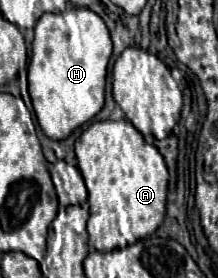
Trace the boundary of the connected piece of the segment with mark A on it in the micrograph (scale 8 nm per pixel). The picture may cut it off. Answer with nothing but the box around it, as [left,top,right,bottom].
[76,121,168,251]

